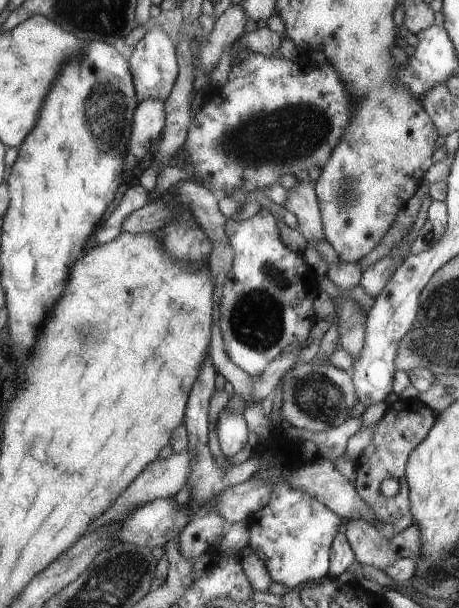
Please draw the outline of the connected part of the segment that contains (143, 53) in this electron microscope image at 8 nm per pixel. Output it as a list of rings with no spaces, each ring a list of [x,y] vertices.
[[[160,28],[151,29],[133,45],[131,56],[128,59],[129,68],[133,76],[133,86],[136,91],[137,101],[140,103],[146,98],[164,101],[174,87],[174,80],[178,73],[176,66],[176,51],[168,37]]]

